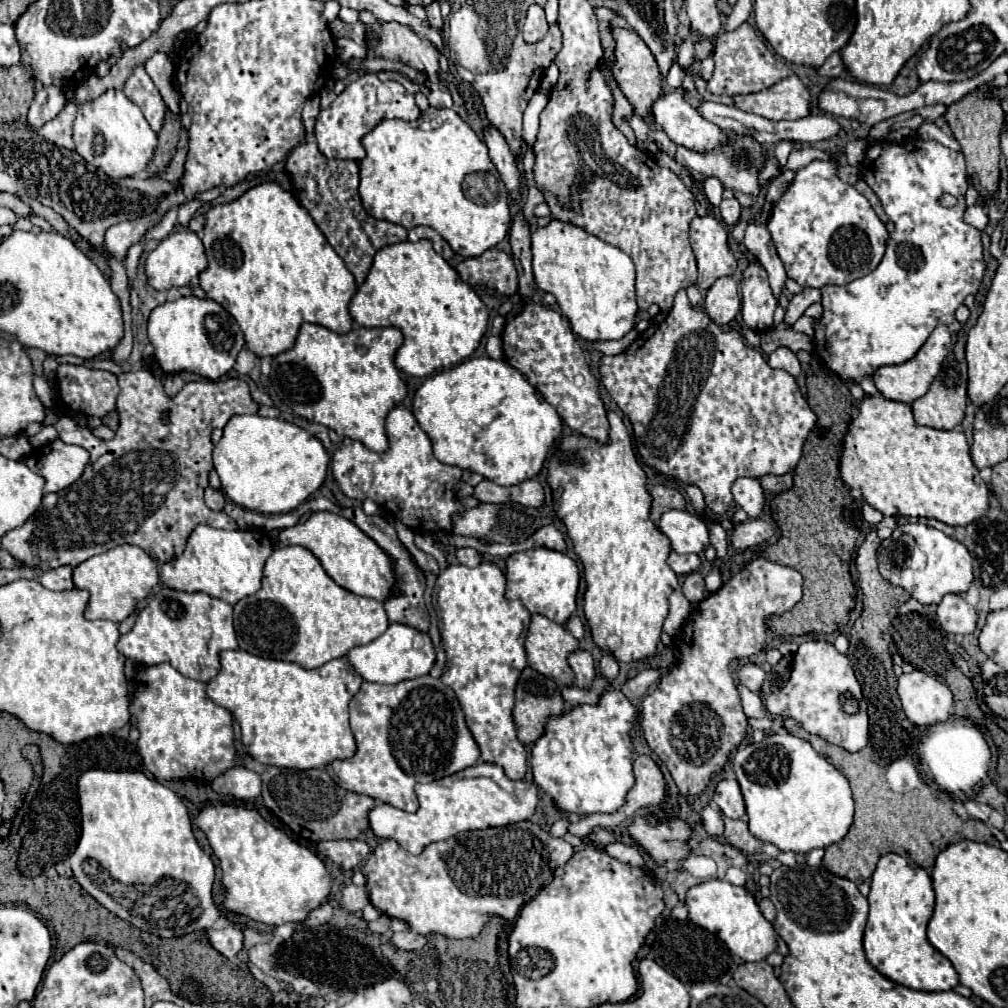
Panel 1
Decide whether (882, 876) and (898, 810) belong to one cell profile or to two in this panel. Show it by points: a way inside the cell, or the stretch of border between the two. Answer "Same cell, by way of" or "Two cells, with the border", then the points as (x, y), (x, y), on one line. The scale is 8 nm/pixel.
Two cells, with the border (870, 879), (873, 876), (873, 871), (879, 859), (887, 853), (898, 853), (899, 855), (906, 856), (910, 862), (915, 862), (919, 867), (930, 871)

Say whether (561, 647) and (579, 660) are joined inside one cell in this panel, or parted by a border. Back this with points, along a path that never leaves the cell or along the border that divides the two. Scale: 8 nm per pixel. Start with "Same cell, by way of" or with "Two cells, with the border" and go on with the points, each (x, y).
Two cells, with the border (574, 684), (574, 673), (567, 661), (567, 657), (569, 653), (580, 648)

